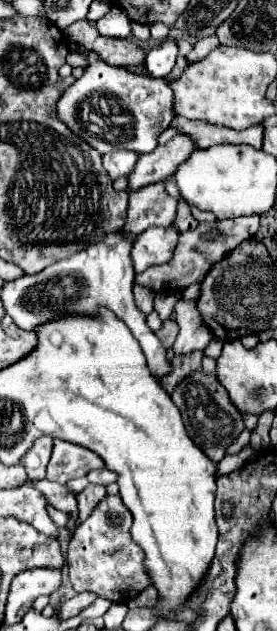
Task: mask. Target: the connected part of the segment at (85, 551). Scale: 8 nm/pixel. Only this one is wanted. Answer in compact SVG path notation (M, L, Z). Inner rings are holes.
M106 495L92 515L76 525L68 547L68 573L72 587L82 591L94 591L96 595L114 603L134 599L140 591L150 585L150 577L144 571L144 553L130 537L132 515L124 507L120 495Z

